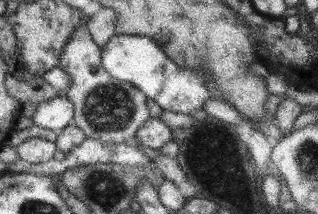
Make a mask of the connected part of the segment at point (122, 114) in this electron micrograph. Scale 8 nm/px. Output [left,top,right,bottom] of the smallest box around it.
[57,25,149,144]

